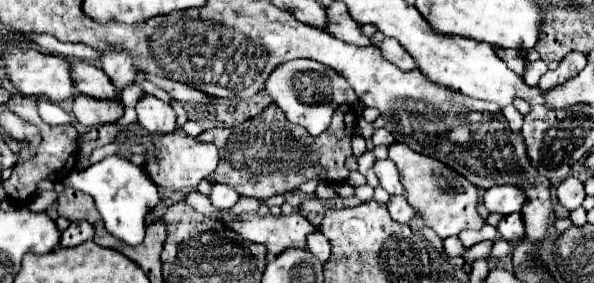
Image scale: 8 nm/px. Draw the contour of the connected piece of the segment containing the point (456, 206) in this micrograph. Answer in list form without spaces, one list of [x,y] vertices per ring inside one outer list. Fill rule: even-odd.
[[[393,143],[389,147],[389,159],[397,165],[401,183],[407,191],[407,203],[425,217],[425,223],[441,239],[457,235],[463,229],[481,229],[485,225],[483,217],[477,211],[477,205],[479,205],[477,187],[471,185],[459,173],[451,171],[451,167],[447,167],[445,163],[441,163],[433,157],[411,151],[405,143]],[[451,179],[455,179],[455,181],[451,181]]]

